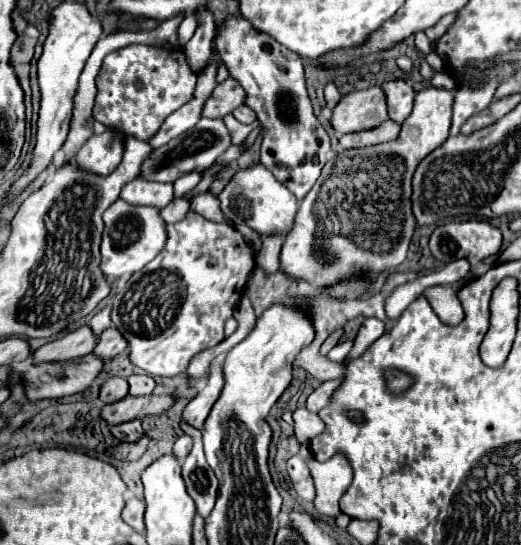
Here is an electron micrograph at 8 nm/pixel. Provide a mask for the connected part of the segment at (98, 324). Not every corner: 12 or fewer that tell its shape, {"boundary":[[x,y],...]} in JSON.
{"boundary":[[111,306],[91,318],[95,336],[111,326]]}

